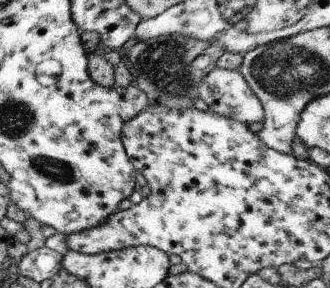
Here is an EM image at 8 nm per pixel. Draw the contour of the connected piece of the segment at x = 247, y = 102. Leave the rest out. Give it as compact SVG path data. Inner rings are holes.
M210 66L210 71L198 85L196 97L206 104L208 110L224 117L226 120L231 120L244 126L264 120L264 113L258 99L256 99L254 93L250 92L248 85L246 85L236 70Z

